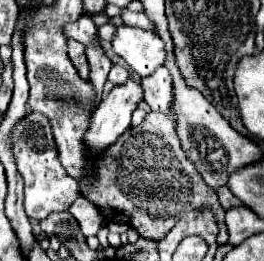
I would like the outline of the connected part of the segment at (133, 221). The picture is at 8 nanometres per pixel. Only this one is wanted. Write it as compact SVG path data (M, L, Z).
M150 111L138 127L130 127L118 143L108 149L108 155L100 159L100 183L96 191L82 195L88 197L108 221L128 221L140 237L152 241L164 239L174 223L190 209L214 211L218 225L224 227L224 209L218 203L216 191L200 179L196 167L186 159L176 135L176 123L164 113Z

